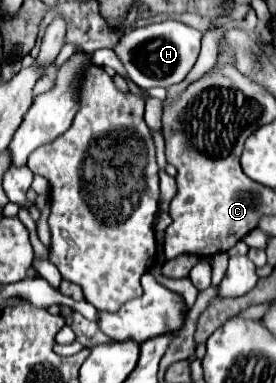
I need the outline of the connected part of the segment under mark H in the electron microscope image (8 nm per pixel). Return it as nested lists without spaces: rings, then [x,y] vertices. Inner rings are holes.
[[[165,20],[159,24],[147,24],[141,28],[127,30],[121,40],[115,46],[115,54],[123,62],[125,70],[129,72],[129,78],[139,86],[139,88],[153,88],[153,86],[163,86],[169,88],[173,84],[179,84],[185,80],[189,70],[193,68],[197,56],[199,56],[199,46],[201,46],[201,32],[177,22],[177,20]]]

